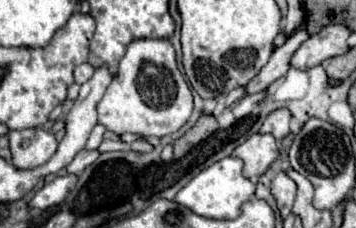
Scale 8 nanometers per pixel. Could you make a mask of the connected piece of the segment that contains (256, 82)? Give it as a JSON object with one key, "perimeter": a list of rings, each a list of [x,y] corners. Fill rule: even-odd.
{"perimeter":[[[300,30],[300,32],[296,32],[294,36],[290,36],[280,48],[276,48],[276,50],[272,52],[268,64],[258,72],[256,78],[252,78],[252,80],[248,82],[246,92],[248,92],[248,94],[260,92],[260,90],[264,90],[266,86],[270,86],[274,80],[282,78],[282,76],[288,72],[288,68],[290,68],[290,58],[292,58],[292,54],[298,50],[298,46],[300,46],[306,38],[308,38],[308,32]]]}

